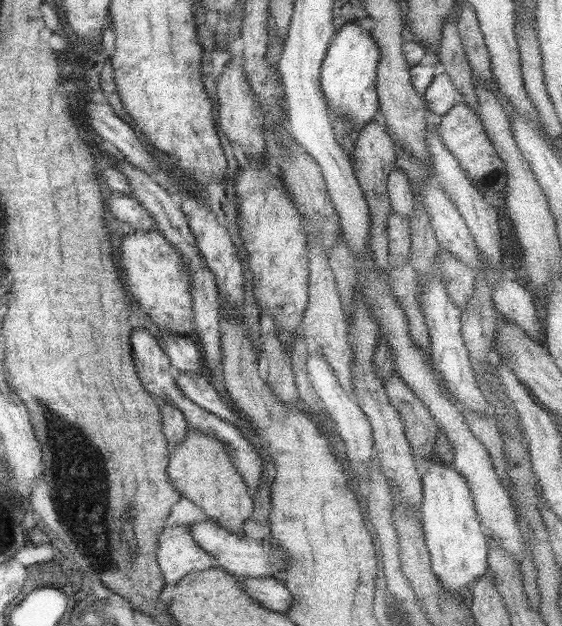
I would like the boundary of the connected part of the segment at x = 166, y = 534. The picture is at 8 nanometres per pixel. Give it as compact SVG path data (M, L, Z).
M168 523L157 536L155 557L163 586L172 587L183 575L209 569L214 563L195 545L189 535L189 526Z

